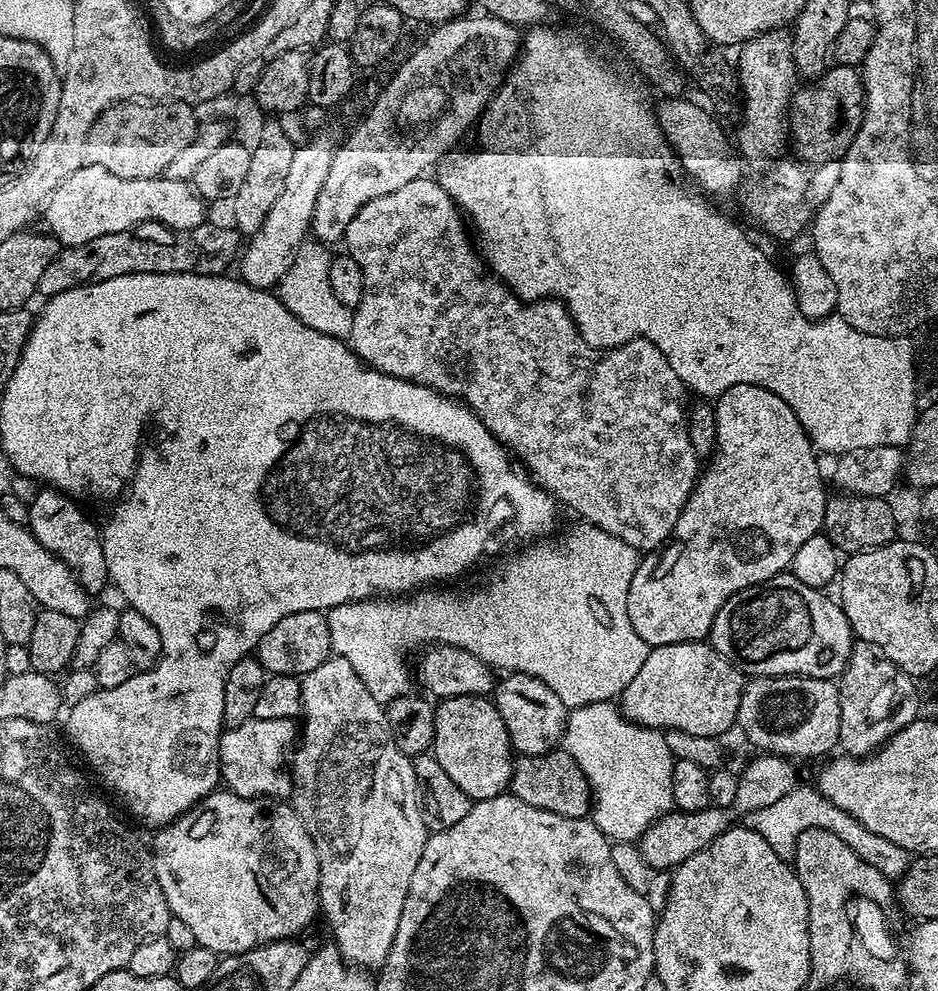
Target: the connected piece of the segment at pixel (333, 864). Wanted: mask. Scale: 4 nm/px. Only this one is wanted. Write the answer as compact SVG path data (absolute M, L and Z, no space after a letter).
M333 655L326 662L322 662L322 666L318 666L318 670L310 670L300 680L300 689L302 690L300 707L304 728L302 724L302 731L298 736L300 749L297 750L296 757L293 755L290 760L292 782L290 803L296 809L298 818L302 818L308 831L308 837L312 839L312 845L316 848L316 857L320 867L320 903L318 908L322 913L322 920L324 916L329 930L332 931L333 937L331 936L331 939L334 941L336 949L345 961L360 970L379 970L390 954L394 934L398 934L398 918L402 918L402 906L406 902L406 894L410 890L410 878L414 878L414 870L418 867L418 858L422 858L424 843L428 841L430 835L428 829L424 827L424 819L420 813L420 801L416 791L412 760L403 756L398 750L398 746L394 746L394 738L388 725L385 709L376 701L374 694L370 694L370 690L366 690L362 678L358 678L354 666L350 666L350 662L346 658Z

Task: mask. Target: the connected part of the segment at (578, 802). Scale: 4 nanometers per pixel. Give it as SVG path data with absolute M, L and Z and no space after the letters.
M563 750L520 756L512 766L510 792L526 806L538 806L538 810L550 810L550 814L562 814L562 818L582 820L593 811L591 784L578 762Z

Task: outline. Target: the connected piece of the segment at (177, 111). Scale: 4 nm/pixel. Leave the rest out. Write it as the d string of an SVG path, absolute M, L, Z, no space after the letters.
M129 102L113 104L94 122L84 147L85 164L102 166L118 178L154 180L165 175L167 167L194 140L197 109L179 102Z

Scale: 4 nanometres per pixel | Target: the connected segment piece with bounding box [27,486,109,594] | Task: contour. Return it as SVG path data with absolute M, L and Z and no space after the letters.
M41 487L36 497L28 505L27 527L34 534L34 538L46 550L55 554L70 571L76 575L76 580L85 592L95 594L109 583L106 570L106 554L102 554L100 530L95 523L88 521L88 516L79 508L73 497L66 496L55 488Z

